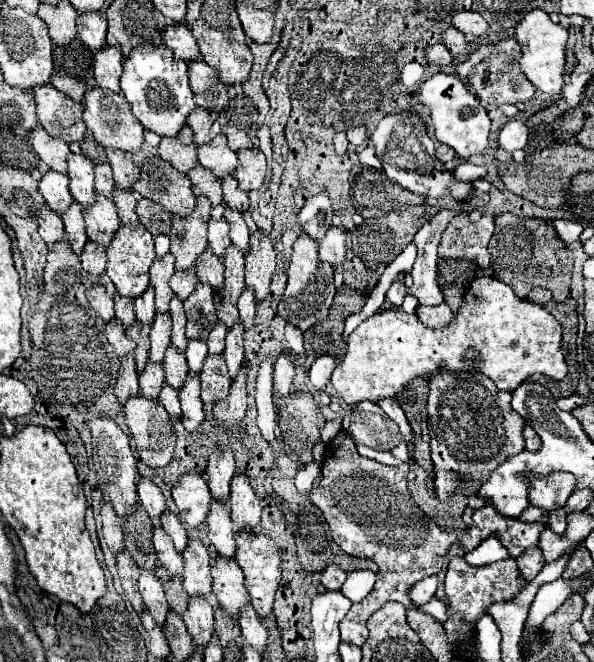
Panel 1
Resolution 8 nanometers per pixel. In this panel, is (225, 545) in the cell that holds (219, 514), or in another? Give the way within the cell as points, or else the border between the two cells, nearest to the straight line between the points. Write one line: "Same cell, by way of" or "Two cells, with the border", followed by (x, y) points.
Same cell, by way of (222, 530)

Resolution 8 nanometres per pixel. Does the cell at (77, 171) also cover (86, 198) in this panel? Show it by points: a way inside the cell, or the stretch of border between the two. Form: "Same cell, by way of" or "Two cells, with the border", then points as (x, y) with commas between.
Same cell, by way of (86, 182)

